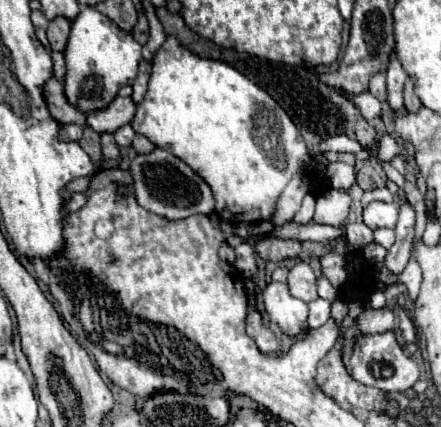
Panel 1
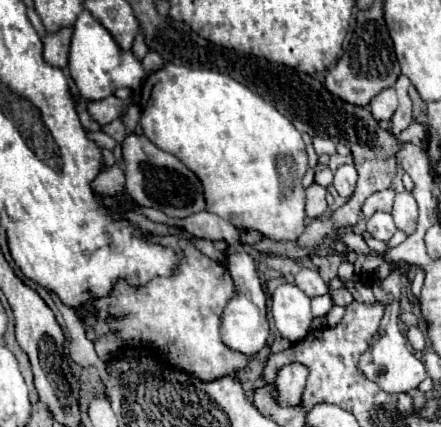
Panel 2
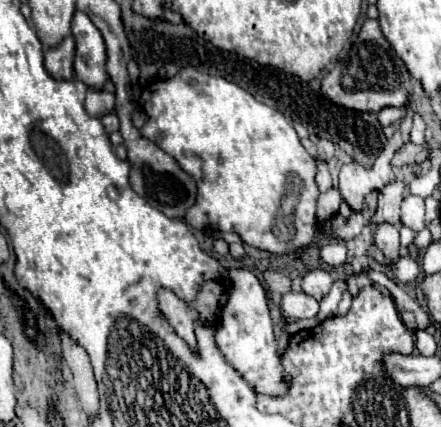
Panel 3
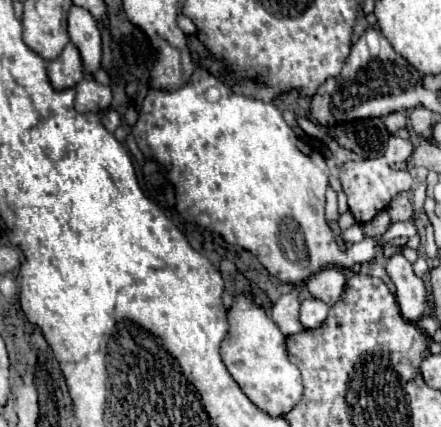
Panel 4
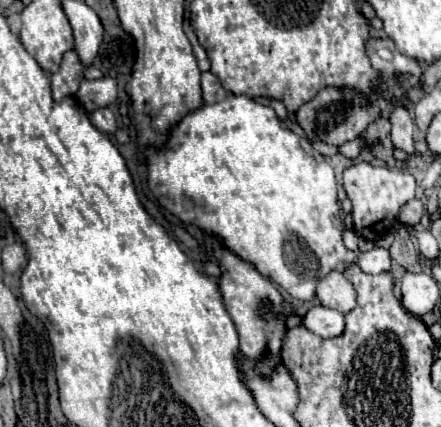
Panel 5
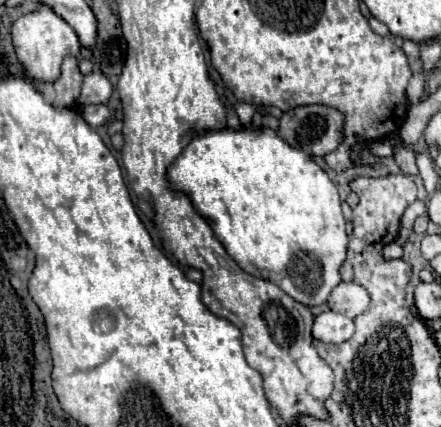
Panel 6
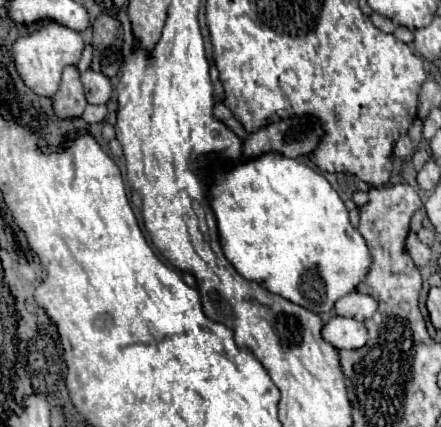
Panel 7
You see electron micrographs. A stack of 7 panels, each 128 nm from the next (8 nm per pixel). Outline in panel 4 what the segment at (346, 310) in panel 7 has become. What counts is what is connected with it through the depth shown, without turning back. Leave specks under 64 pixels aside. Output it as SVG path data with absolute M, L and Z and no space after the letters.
M324 268L316 276L308 278L306 288L314 298L326 302L328 306L334 306L338 302L340 294L344 292L344 284L346 284L346 280L344 280L342 272L338 272L336 268Z

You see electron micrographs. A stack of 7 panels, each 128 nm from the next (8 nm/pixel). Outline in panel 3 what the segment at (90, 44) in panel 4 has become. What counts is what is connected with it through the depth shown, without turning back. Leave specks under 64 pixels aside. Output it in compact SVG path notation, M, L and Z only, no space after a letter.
M84 12L72 18L72 36L76 40L74 74L90 88L100 88L110 78L106 72L106 46L100 30Z

